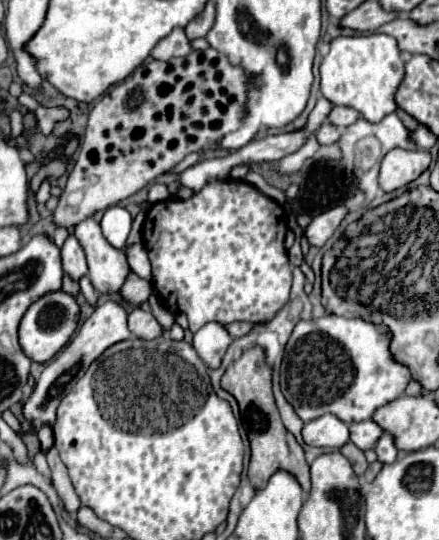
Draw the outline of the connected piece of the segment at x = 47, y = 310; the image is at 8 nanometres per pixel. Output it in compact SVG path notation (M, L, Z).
M63 291L49 293L45 297L41 297L39 301L35 301L27 309L27 313L23 315L21 325L19 325L19 343L21 343L21 349L25 351L25 355L31 361L47 363L71 339L71 335L77 329L77 323L79 323L79 305L75 303L75 299L71 295L67 295L67 293L63 293Z

